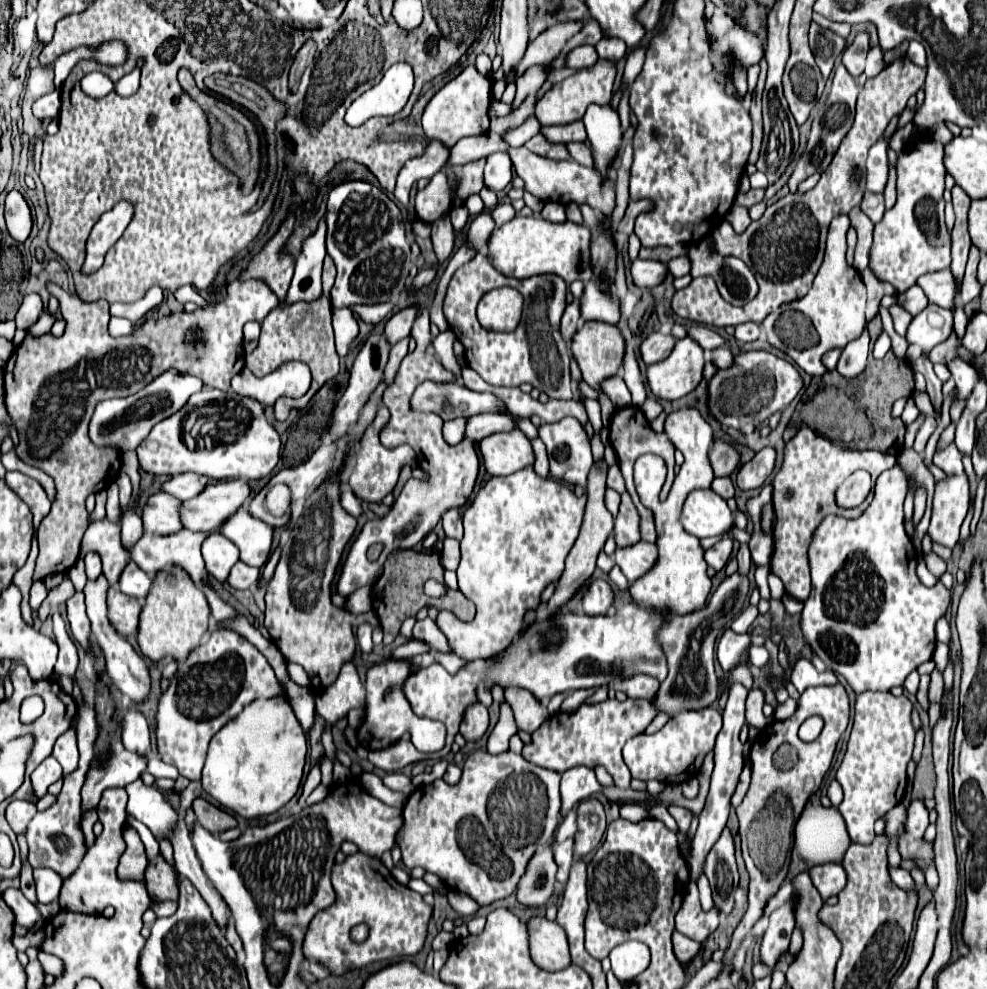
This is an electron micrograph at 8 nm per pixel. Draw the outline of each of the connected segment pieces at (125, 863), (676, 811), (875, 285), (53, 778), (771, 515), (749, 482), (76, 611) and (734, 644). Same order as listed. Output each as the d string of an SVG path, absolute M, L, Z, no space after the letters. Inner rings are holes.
M124 825L126 829L122 831L124 841L126 841L126 853L120 857L118 865L118 877L122 880L144 880L144 845L138 837L138 833L130 827Z
M670 805L670 807L668 807L668 811L670 811L670 815L676 819L676 823L678 823L678 829L682 829L682 831L690 829L690 823L692 823L692 817L694 817L694 813L692 813L690 809L684 809L684 807Z
M869 268L860 275L867 290L866 320L869 322L878 314L880 301L884 295L894 295L896 291L890 283L878 280Z
M48 757L46 761L42 761L36 771L32 773L32 789L34 789L34 795L40 799L46 795L46 789L56 783L60 778L62 778L63 772L61 766L52 759Z
M771 502L763 507L762 516L761 528L765 533L771 534L776 522L776 515Z
M764 447L754 455L754 459L738 469L738 487L740 489L758 489L772 475L776 465L776 451L772 447Z
M76 592L72 599L68 599L66 605L68 605L68 621L70 621L72 637L88 651L90 649L92 627L90 627L90 619L86 614L84 593Z
M726 629L724 635L718 641L718 647L716 647L716 657L722 665L722 669L732 671L738 665L746 665L748 659L740 659L740 657L748 649L748 645L750 645L750 635L748 633L738 635L732 629Z

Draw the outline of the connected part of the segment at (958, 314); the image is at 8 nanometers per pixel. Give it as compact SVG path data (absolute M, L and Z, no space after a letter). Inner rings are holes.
M960 305L960 309L954 309L954 331L956 331L958 339L964 337L966 325L968 325L968 319L964 317L964 309L962 309L962 305Z

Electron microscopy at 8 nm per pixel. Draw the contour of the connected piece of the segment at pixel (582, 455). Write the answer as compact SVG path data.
M564 417L562 421L552 423L552 425L542 425L540 439L546 445L546 451L550 457L550 477L560 483L572 485L572 487L586 487L588 473L590 473L594 461L592 461L592 453L590 453L590 439L588 439L586 431L582 429L582 425L572 417Z

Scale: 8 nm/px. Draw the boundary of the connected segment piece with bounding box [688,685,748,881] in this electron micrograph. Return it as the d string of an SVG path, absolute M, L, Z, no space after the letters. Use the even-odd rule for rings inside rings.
M732 685L730 689L730 697L728 697L728 703L726 703L726 709L722 711L724 713L724 725L716 737L716 747L714 747L714 773L712 773L712 783L710 783L710 793L706 797L706 805L700 813L700 825L698 825L698 831L692 839L692 849L690 849L690 859L688 859L688 867L690 867L690 877L692 881L696 881L696 877L702 873L700 869L700 861L704 861L708 849L716 843L716 839L720 837L720 833L724 831L726 827L726 821L728 821L728 813L730 813L730 799L736 791L736 785L738 785L738 777L742 773L742 767L744 767L744 761L746 761L746 755L748 755L748 749L740 743L738 735L740 735L740 729L744 727L746 719L744 719L744 703L746 703L746 697L748 697L748 689L744 685Z

